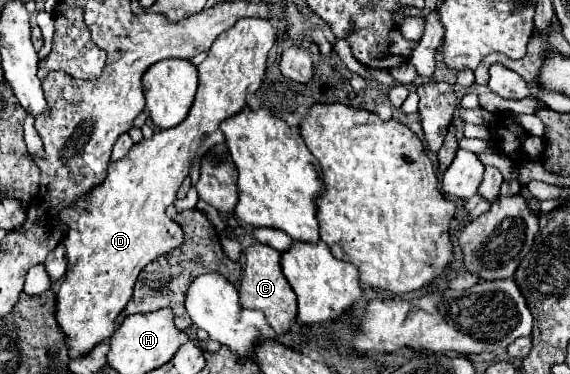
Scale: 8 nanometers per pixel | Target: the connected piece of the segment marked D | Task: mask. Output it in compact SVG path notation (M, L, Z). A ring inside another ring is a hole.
M246 17L240 19L232 29L222 33L208 51L208 59L198 65L198 93L190 115L172 129L158 129L152 139L142 139L140 143L132 145L130 153L120 159L112 161L108 167L108 175L102 185L94 187L88 195L84 193L78 197L70 207L66 207L60 215L64 225L68 225L68 233L64 239L66 253L68 253L68 269L66 281L62 283L56 295L56 321L66 335L66 345L70 357L78 357L88 353L94 345L106 341L114 333L114 319L126 307L128 299L132 297L132 289L140 271L160 255L166 255L178 249L184 241L184 231L178 223L174 223L166 215L166 207L174 205L176 211L194 209L198 203L198 193L194 189L196 181L200 179L200 163L202 157L218 143L226 143L226 137L220 131L220 123L228 117L234 117L242 109L248 107L248 95L256 93L264 71L268 51L276 43L276 27L272 21ZM184 179L190 179L190 189L186 197L178 197L178 189L182 187Z

